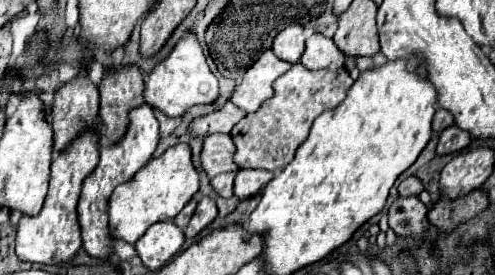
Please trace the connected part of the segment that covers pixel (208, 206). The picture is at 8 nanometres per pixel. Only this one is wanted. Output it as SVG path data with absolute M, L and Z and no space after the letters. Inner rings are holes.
M203 197L193 213L193 219L189 221L189 225L183 229L187 239L193 239L197 233L201 233L213 219L217 217L217 207L215 201L211 197Z

